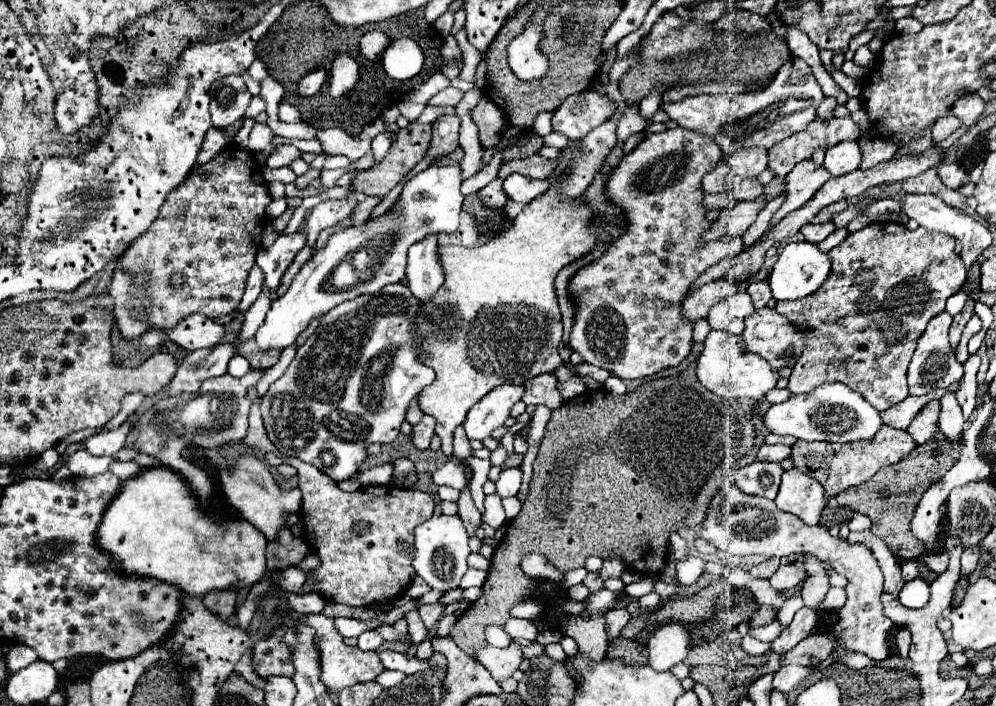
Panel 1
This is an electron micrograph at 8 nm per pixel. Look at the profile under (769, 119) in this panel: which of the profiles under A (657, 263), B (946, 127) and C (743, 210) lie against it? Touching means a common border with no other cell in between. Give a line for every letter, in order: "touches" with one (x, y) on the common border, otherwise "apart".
A: touches (705, 134)
B: apart
C: apart

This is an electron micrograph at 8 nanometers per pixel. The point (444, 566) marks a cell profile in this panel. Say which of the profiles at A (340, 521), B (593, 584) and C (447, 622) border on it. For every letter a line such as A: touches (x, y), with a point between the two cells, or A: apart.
A: touches (414, 543)
B: apart
C: apart

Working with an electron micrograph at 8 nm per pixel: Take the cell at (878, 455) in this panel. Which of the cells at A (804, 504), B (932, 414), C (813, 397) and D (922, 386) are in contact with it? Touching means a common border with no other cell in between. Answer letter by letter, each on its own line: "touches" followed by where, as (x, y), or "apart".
A: touches (814, 478)
B: touches (911, 437)
C: touches (841, 442)
D: apart

